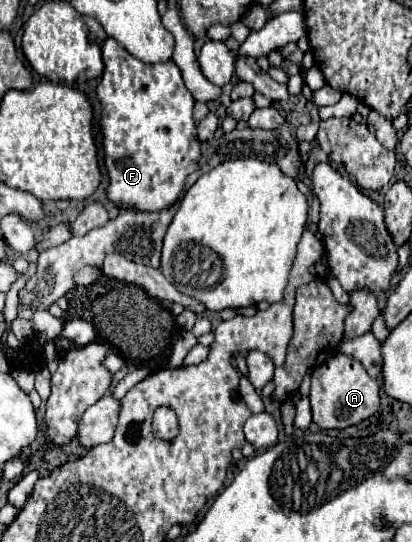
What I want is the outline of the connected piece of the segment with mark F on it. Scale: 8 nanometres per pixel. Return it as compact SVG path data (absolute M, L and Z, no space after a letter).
M108 38L102 46L102 60L104 60L104 76L102 76L102 82L98 84L98 98L100 98L100 104L102 104L102 134L104 134L104 160L106 160L106 170L110 174L110 188L108 188L108 196L110 200L120 206L120 208L136 208L136 210L144 210L144 212L156 212L156 210L164 210L168 206L172 206L184 184L186 184L186 176L192 174L196 170L196 160L200 158L200 142L196 138L196 122L192 118L192 108L194 108L194 98L192 94L188 92L188 88L184 86L182 82L182 76L180 76L180 70L178 66L168 60L168 62L162 62L162 64L144 64L142 60L134 58L132 54L128 54L118 42L114 42L114 38Z

